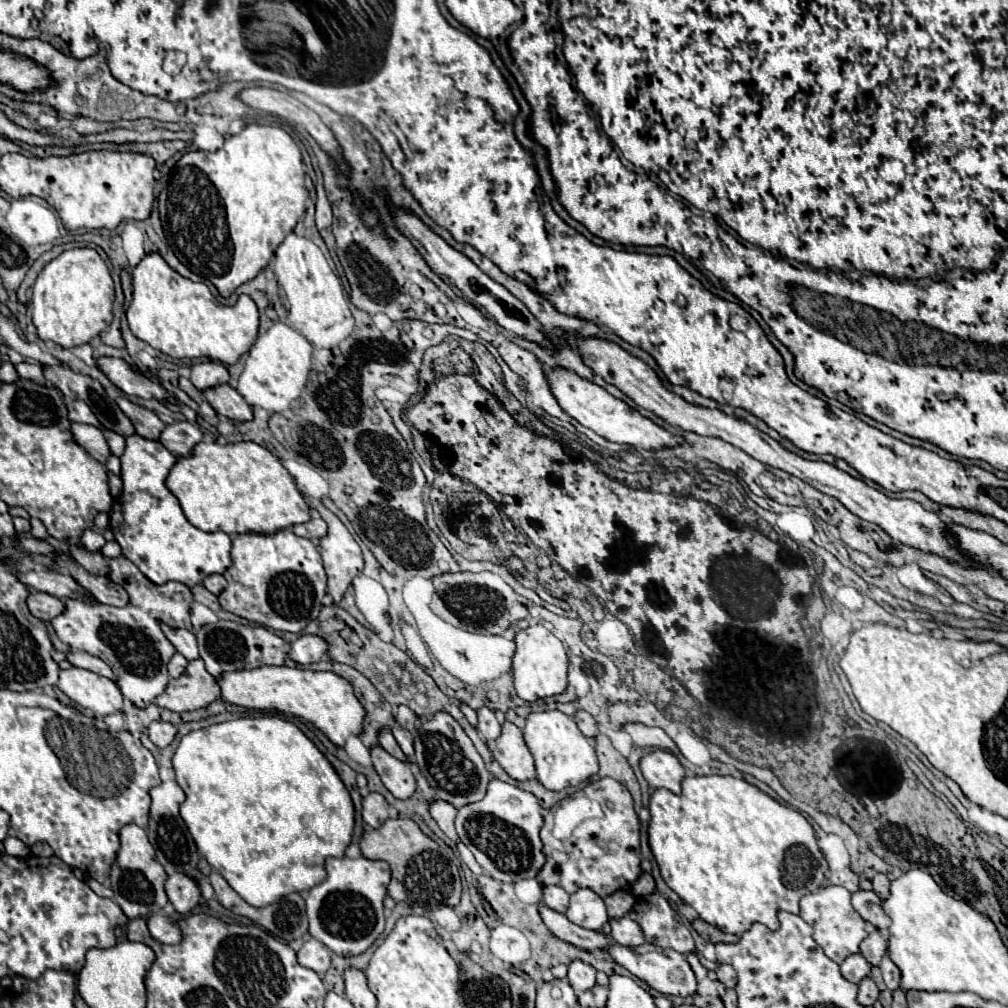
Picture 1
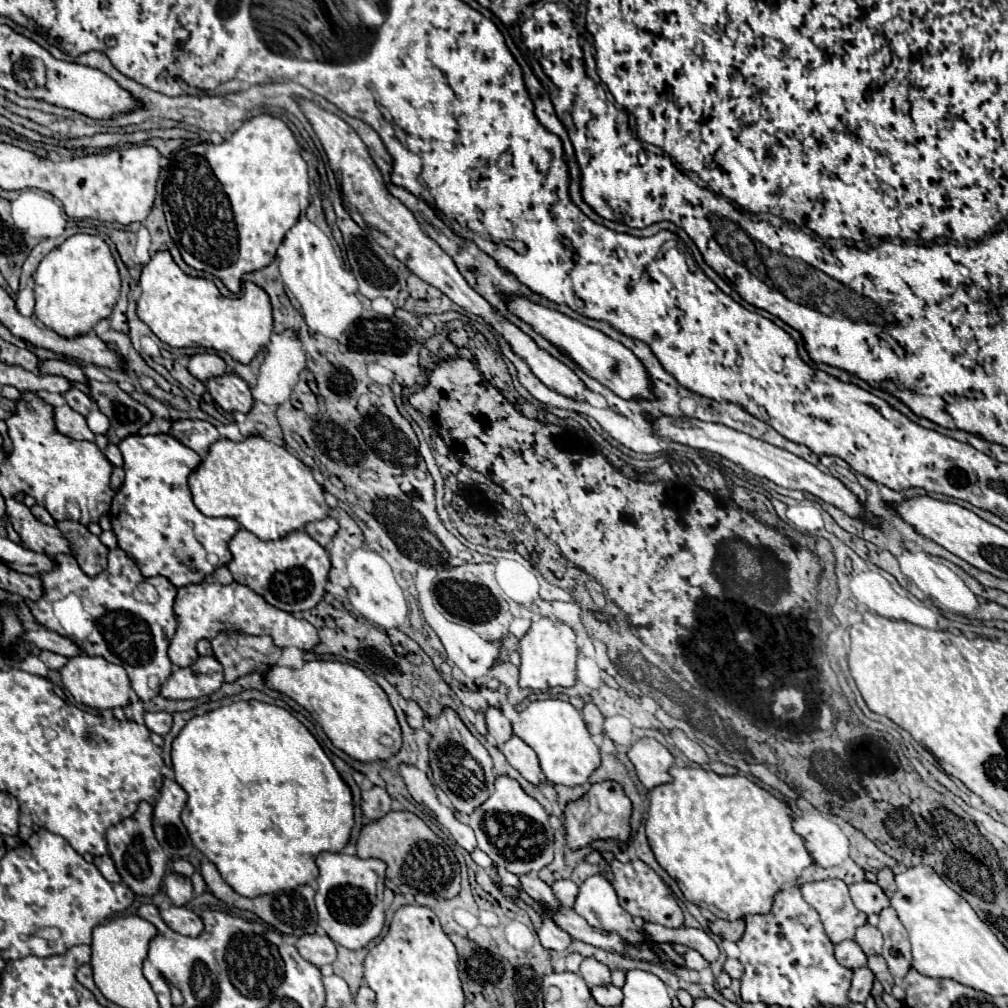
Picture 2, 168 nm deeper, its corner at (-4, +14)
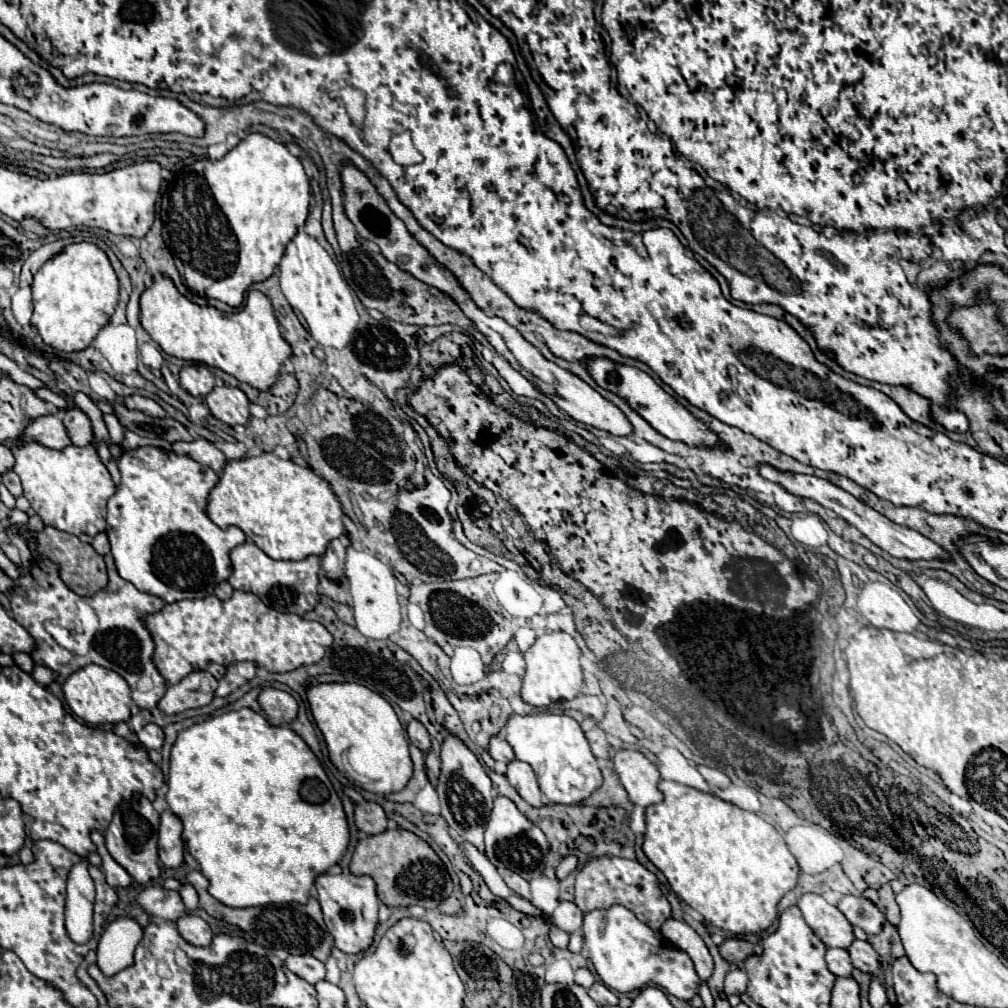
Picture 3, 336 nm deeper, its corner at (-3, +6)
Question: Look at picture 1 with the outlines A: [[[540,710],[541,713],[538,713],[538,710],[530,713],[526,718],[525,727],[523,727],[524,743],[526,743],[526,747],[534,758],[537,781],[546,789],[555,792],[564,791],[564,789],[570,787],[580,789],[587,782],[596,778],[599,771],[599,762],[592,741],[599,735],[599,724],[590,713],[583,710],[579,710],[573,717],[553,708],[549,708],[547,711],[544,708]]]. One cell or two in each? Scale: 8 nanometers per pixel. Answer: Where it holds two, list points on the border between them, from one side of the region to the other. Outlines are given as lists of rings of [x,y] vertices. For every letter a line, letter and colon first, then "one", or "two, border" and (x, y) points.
A: two, border (573, 717), (577, 728), (585, 736), (592, 739)

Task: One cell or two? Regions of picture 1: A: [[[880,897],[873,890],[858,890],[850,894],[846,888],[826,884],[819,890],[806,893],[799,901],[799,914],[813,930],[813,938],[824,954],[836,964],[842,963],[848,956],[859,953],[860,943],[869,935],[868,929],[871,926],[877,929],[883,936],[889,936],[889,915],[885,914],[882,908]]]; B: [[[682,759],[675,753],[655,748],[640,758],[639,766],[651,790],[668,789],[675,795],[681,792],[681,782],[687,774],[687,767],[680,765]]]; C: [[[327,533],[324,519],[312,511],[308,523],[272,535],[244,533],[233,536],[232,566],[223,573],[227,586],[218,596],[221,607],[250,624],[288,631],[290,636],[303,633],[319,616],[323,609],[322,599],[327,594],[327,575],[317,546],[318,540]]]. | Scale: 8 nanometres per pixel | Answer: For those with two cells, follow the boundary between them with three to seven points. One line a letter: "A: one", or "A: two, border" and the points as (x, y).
A: two, border (851, 894), (851, 906), (866, 925)
B: one
C: two, border (291, 528), (295, 534), (309, 538), (316, 543)

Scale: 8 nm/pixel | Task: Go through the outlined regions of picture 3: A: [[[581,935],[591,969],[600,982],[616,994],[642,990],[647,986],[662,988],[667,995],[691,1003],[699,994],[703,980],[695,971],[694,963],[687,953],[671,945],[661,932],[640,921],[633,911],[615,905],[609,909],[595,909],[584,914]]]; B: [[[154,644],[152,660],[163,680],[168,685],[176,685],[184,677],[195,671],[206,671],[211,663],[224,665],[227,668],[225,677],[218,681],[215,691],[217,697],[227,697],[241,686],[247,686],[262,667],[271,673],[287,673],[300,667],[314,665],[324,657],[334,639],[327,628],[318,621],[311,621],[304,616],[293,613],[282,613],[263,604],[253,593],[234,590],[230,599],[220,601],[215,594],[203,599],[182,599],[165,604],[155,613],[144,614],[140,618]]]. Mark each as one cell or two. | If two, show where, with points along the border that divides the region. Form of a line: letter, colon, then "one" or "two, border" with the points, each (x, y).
A: one
B: two, border (226, 666), (239, 661), (249, 661), (258, 667)

